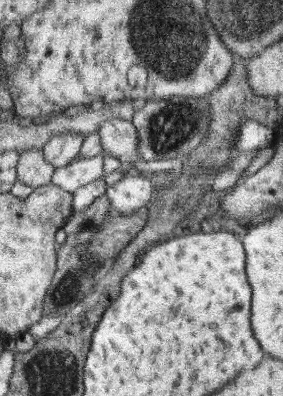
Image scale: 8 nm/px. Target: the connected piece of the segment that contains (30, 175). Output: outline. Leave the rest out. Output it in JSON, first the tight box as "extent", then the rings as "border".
{"extent":[16,147,54,189],"border":[[[34,147],[24,151],[16,163],[16,179],[34,189],[50,183],[54,171],[54,165],[44,158],[43,150]]]}

